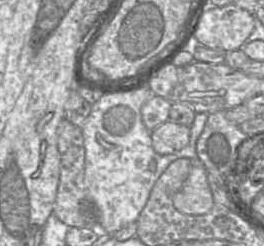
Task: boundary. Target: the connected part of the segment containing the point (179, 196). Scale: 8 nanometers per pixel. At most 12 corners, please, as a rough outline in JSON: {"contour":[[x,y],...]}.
{"contour":[[192,161],[173,196],[181,213],[203,215],[215,205],[207,170]]}

